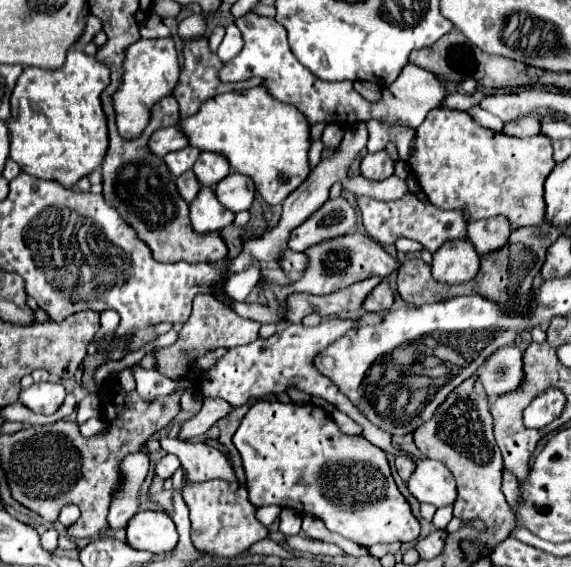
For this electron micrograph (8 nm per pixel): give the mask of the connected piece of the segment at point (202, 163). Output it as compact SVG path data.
M204 151L204 153L200 153L200 157L194 165L194 173L196 173L200 185L214 187L216 183L220 183L230 173L230 163L220 153Z

